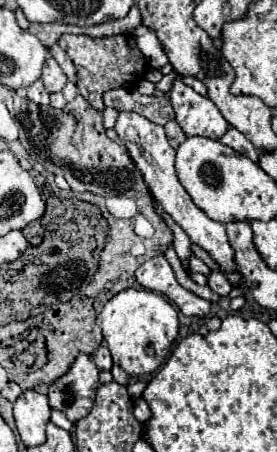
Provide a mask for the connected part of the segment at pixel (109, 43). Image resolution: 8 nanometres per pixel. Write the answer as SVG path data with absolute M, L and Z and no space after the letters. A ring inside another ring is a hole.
M62 35L58 39L58 45L68 51L68 57L74 61L74 65L78 69L76 87L78 87L80 95L96 111L104 111L102 95L106 91L118 89L118 87L134 89L136 83L142 77L146 77L144 73L148 71L146 57L136 47L134 37L128 37L128 35L112 35L112 37L104 37L104 39L92 39L92 37L86 37L86 35ZM84 77L88 77L88 81L84 81Z

